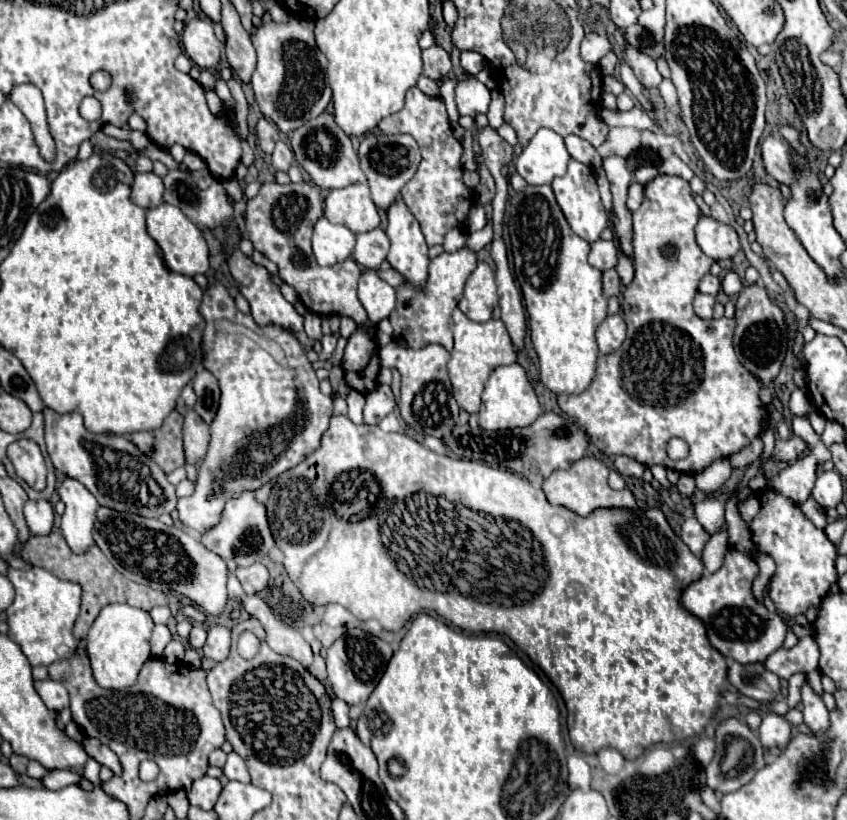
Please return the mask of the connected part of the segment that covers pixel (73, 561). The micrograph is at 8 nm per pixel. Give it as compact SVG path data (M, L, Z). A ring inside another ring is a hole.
M56 526L52 528L50 534L30 536L26 546L22 548L20 556L30 560L34 566L42 566L44 570L52 572L60 580L70 580L70 582L76 582L82 586L82 590L84 590L82 592L82 606L80 606L76 626L74 626L76 638L86 638L98 612L110 602L126 602L126 604L142 608L142 610L150 610L154 606L168 606L168 596L164 592L158 592L158 590L152 590L148 586L142 586L142 584L136 584L136 582L122 578L122 574L118 574L118 570L114 570L114 566L110 566L108 558L98 550L98 546L90 546L84 554L74 554L68 548L64 536L60 534L60 530Z

